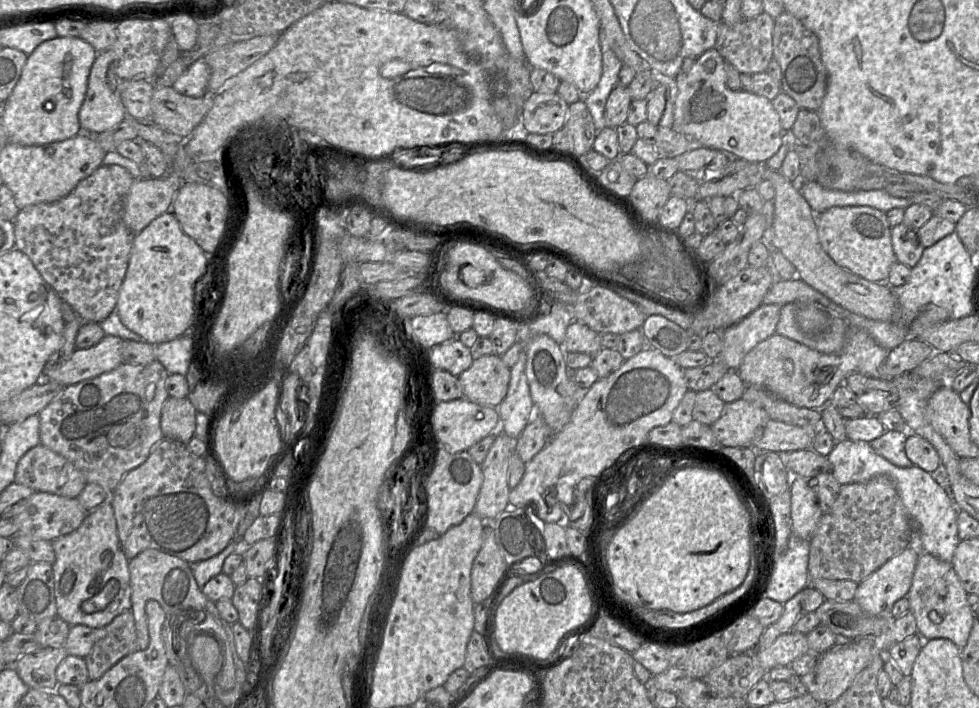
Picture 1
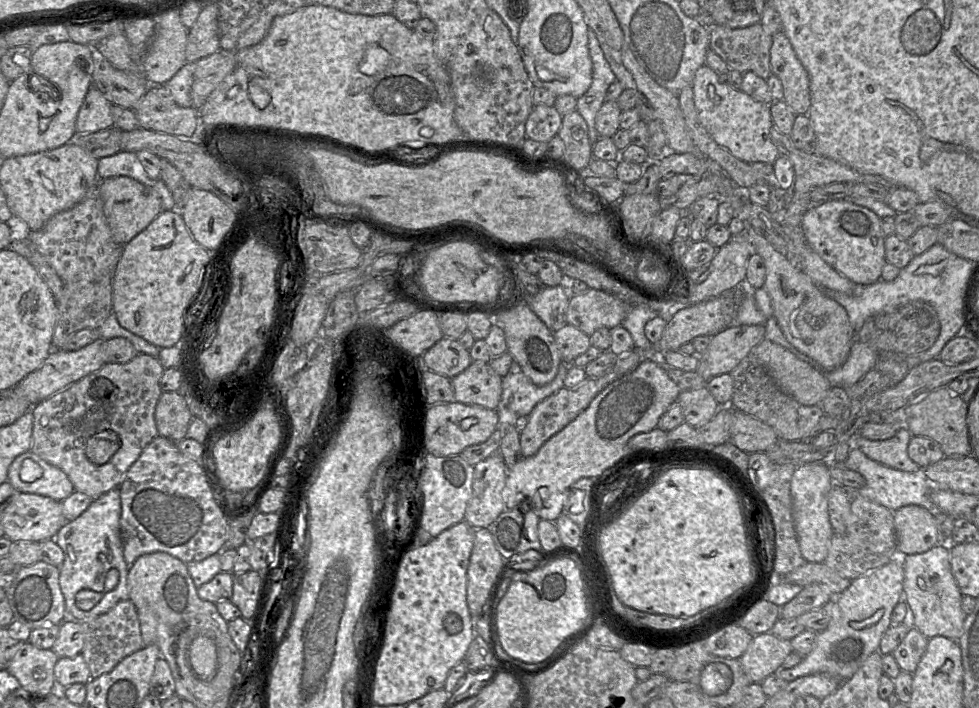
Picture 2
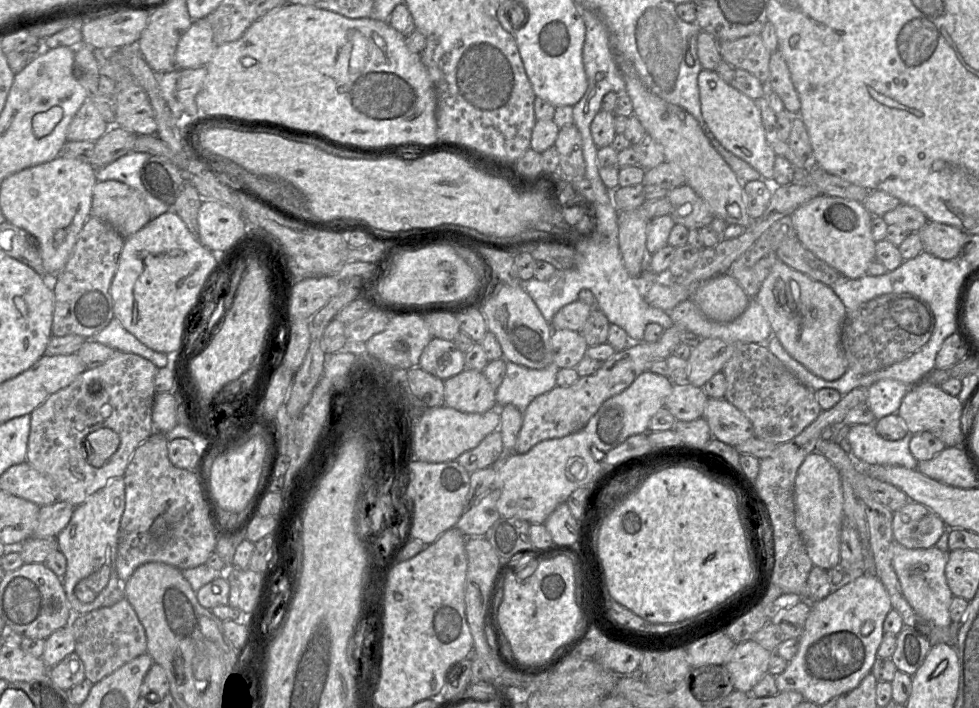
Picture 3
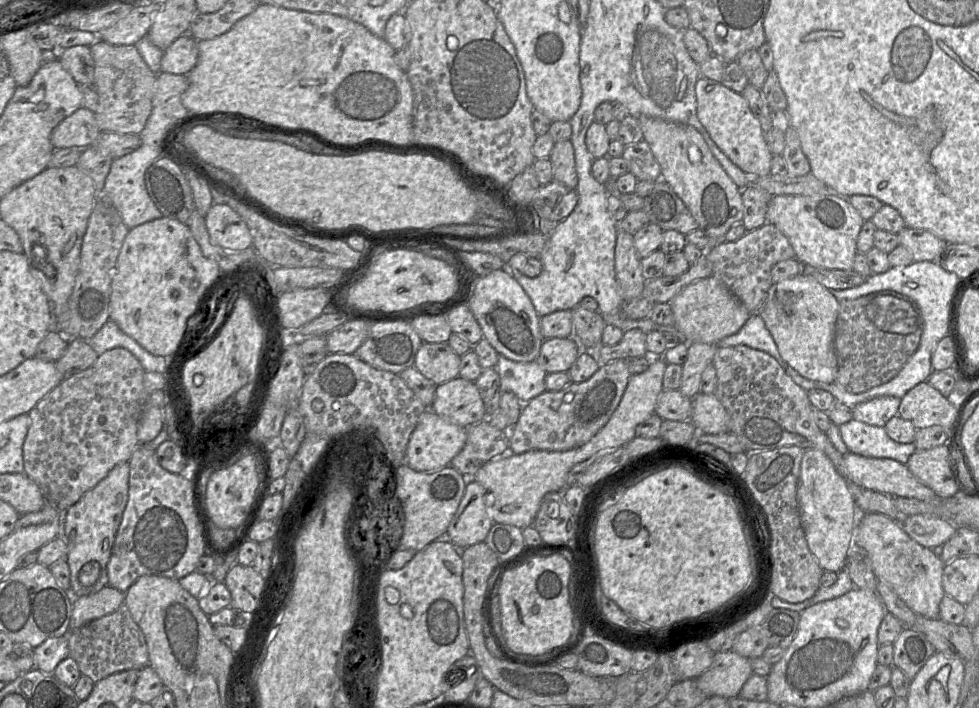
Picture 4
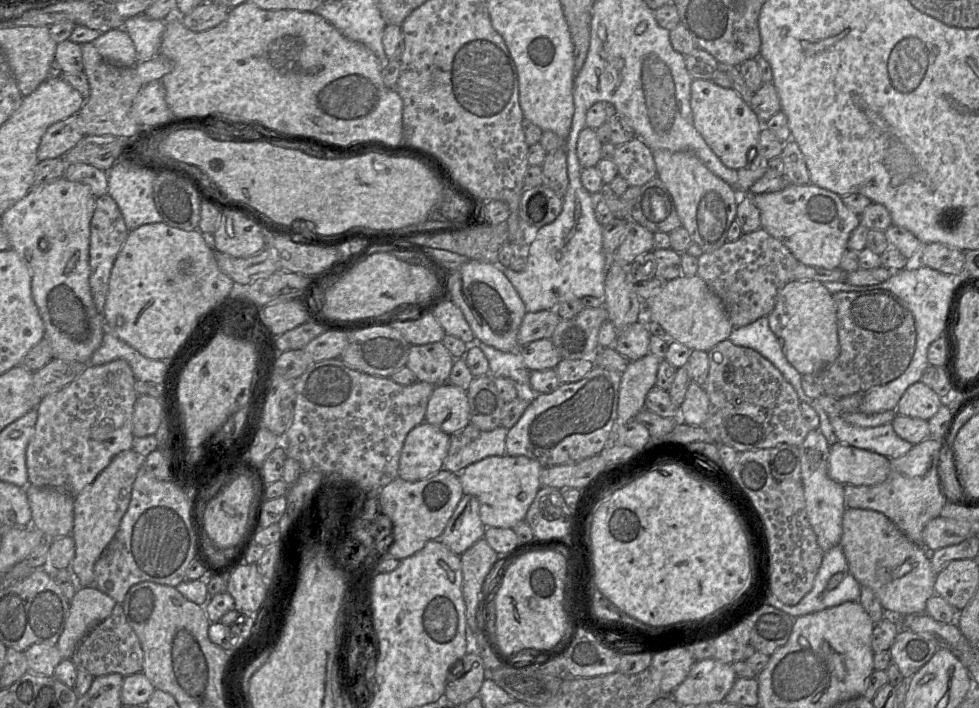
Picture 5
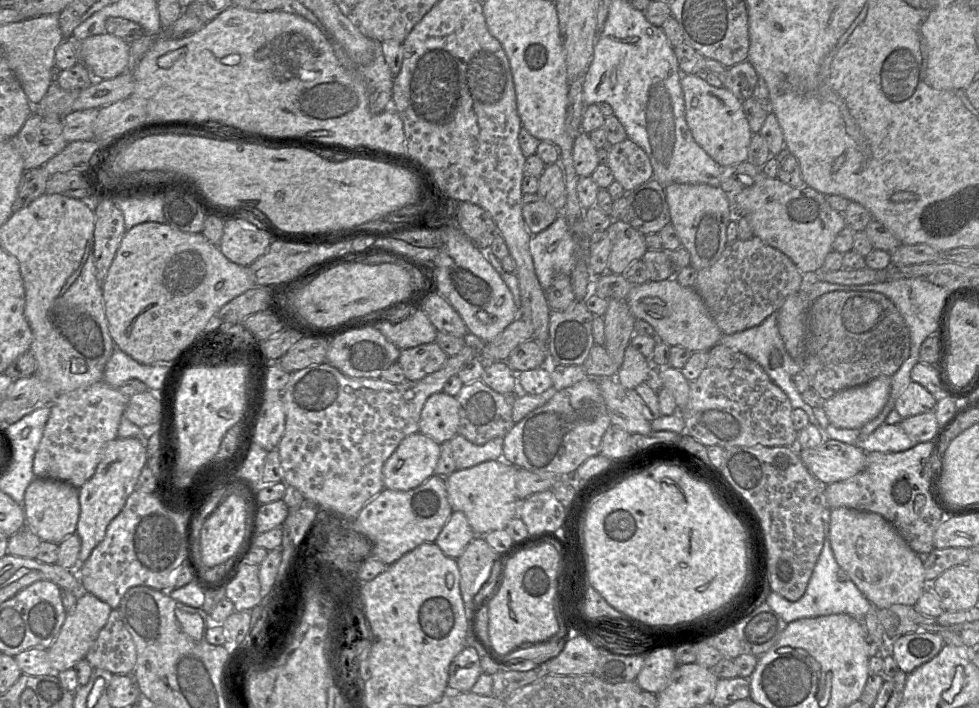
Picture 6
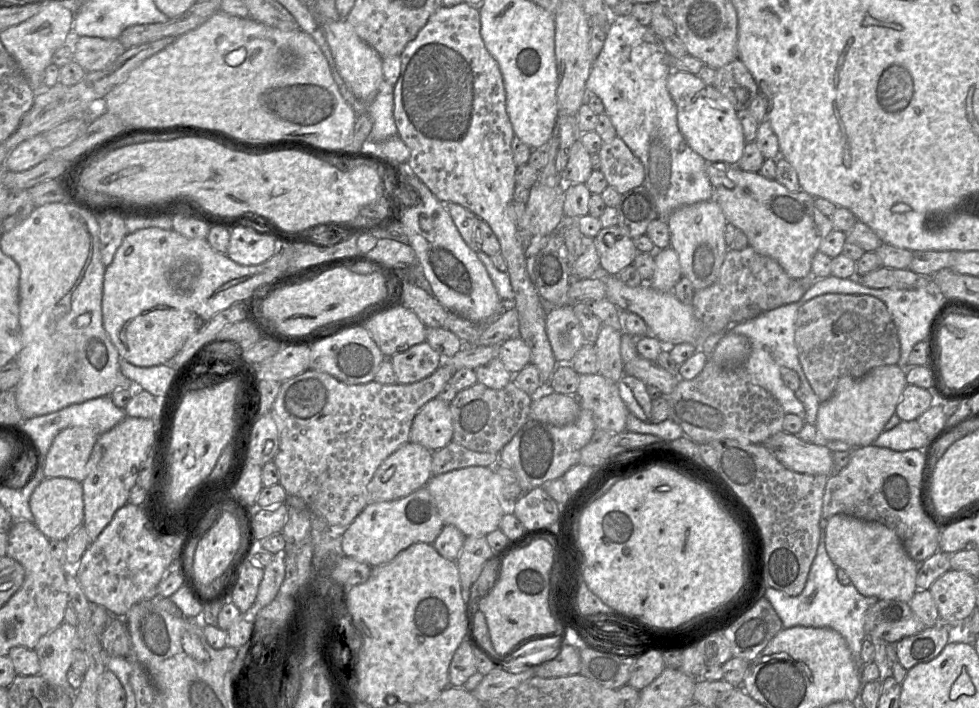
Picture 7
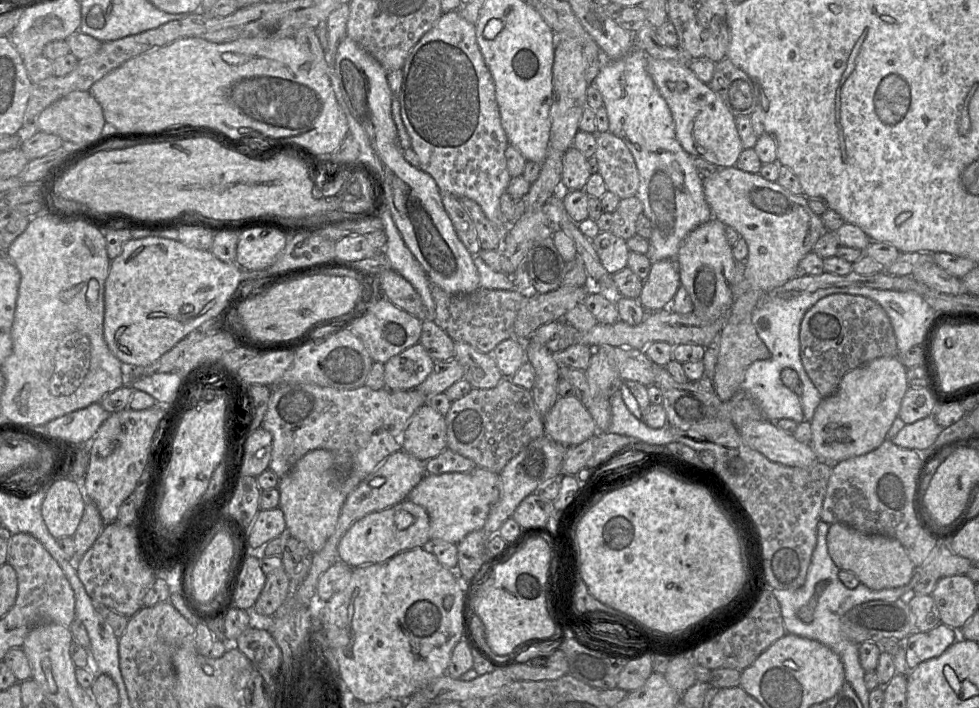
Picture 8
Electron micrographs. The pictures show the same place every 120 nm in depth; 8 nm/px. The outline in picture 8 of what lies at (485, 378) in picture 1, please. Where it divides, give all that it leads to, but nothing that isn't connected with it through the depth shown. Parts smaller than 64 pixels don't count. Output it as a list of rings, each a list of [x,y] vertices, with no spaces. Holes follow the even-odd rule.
[[[424,404],[409,420],[404,432],[402,450],[422,462],[427,462],[445,449],[447,449],[445,416]]]

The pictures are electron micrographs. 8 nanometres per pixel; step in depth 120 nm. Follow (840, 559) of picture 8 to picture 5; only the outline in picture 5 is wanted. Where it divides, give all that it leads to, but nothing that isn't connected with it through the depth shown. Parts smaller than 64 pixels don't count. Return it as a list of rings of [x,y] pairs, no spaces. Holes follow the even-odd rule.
[[[846,508],[842,528],[840,545],[848,562],[849,573],[861,586],[873,590],[887,615],[905,616],[924,613],[927,600],[935,593],[934,582],[937,575],[933,572],[931,562],[927,558],[927,549],[923,545],[912,542],[883,513],[871,509]]]

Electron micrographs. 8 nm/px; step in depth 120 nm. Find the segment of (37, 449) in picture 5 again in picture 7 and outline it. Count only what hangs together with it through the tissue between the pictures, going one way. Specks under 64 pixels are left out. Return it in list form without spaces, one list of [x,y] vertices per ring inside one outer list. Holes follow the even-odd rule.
[[[74,426],[61,430],[43,461],[43,477],[70,478],[82,483],[87,476],[87,464],[98,437],[88,427]]]

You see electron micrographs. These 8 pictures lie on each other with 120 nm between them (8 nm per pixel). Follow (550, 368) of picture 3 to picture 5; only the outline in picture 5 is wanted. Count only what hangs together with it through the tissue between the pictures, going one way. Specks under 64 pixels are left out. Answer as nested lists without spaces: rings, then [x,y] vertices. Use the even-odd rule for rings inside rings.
[[[475,339],[471,345],[477,345],[489,362],[489,374],[492,377],[506,377],[517,384],[522,384],[525,390],[530,387],[531,371],[525,366],[522,356],[517,352],[503,352]]]

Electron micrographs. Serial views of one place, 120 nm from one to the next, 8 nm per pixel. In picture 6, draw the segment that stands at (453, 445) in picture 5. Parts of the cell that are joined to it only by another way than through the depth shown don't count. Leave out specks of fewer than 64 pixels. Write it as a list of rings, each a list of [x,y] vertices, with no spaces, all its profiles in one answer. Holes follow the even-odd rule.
[[[460,434],[440,444],[440,458],[435,474],[448,476],[451,473],[473,467],[485,461],[503,457],[504,437],[495,437],[485,444],[477,445]]]

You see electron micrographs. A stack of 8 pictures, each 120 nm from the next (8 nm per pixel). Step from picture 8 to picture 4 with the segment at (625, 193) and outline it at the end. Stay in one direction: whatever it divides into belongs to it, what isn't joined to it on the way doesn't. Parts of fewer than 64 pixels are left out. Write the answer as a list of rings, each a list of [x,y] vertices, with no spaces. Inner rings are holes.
[[[644,139],[637,143],[626,145],[622,157],[628,164],[629,172],[638,181],[655,181],[661,179],[660,166]]]

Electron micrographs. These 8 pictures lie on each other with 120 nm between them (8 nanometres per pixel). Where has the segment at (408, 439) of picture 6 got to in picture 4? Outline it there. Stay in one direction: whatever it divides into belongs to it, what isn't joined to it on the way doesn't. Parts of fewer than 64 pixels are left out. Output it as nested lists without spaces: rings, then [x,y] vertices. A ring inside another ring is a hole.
[[[427,409],[420,416],[409,438],[404,463],[418,472],[438,471],[450,465],[451,460],[464,447],[466,439],[466,428],[437,415],[431,409]]]

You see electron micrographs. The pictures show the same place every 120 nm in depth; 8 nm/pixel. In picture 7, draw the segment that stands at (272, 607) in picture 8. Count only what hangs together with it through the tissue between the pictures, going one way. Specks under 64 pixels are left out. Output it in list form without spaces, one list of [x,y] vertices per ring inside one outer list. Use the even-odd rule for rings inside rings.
[[[284,553],[274,554],[273,560],[264,568],[256,600],[244,616],[255,617],[257,612],[267,606],[277,595],[285,576]]]

